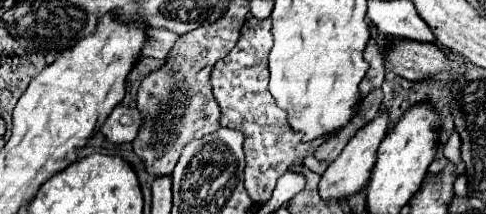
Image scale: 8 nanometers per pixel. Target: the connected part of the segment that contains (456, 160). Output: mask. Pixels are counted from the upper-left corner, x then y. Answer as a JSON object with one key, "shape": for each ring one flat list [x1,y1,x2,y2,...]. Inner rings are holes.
{"shape":[[454,131,450,136,448,142,444,145,443,154,446,158,450,158,451,162,458,165,462,163,461,151,461,139,459,134]]}

